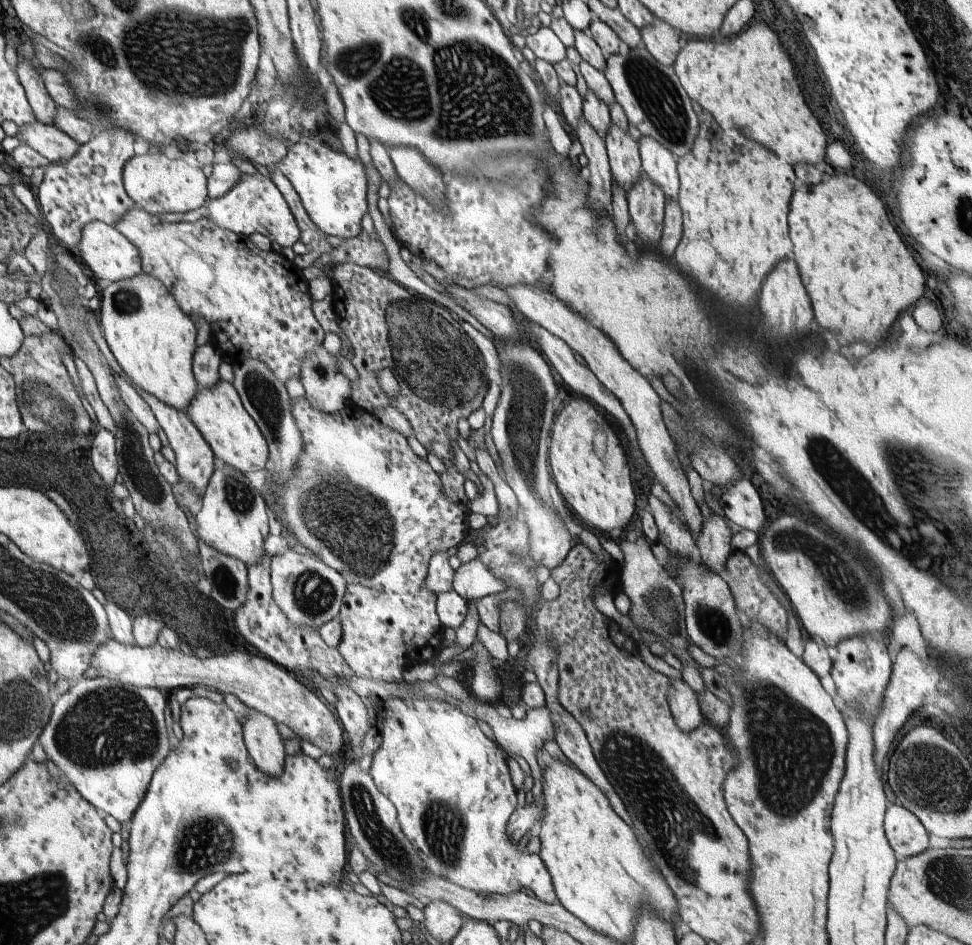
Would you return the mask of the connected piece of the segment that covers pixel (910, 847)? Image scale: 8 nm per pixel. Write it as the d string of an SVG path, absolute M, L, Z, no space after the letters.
M888 803L885 810L884 828L897 859L902 860L930 848L929 832L916 815L902 805Z

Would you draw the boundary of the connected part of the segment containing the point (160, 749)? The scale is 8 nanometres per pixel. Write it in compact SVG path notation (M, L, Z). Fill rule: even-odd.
M96 677L80 679L68 692L55 698L53 716L42 733L40 744L47 760L60 769L61 776L92 805L118 822L130 822L148 793L155 770L164 762L170 750L164 708L170 694L157 688L124 685L121 682Z

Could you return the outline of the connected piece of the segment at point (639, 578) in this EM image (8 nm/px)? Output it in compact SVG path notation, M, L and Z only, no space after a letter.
M624 534L618 540L614 538L614 541L618 543L623 556L623 564L620 561L621 588L631 600L631 612L634 616L631 619L632 625L625 631L629 631L629 635L636 635L637 625L642 624L648 630L660 635L668 644L672 644L676 654L680 656L680 661L684 666L684 670L681 671L682 678L688 683L688 686L694 689L696 693L706 690L699 672L701 666L686 652L686 645L689 642L686 638L685 604L681 595L681 586L666 572L666 568L656 560L651 549L652 546L650 546L644 534L632 541L626 539L626 534Z

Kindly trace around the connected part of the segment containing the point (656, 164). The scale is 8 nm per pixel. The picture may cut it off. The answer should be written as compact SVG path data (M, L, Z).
M651 136L639 139L641 168L664 191L666 200L677 200L680 181L676 157Z

